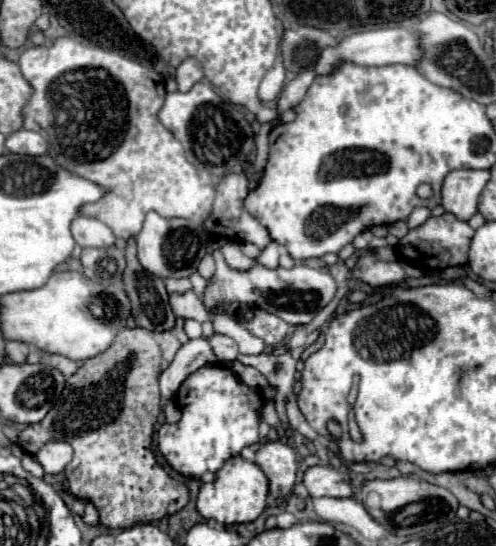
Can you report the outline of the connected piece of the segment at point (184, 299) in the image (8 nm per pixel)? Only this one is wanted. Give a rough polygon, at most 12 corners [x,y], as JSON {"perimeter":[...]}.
{"perimeter":[[194,290],[168,294],[178,318],[210,320]]}

